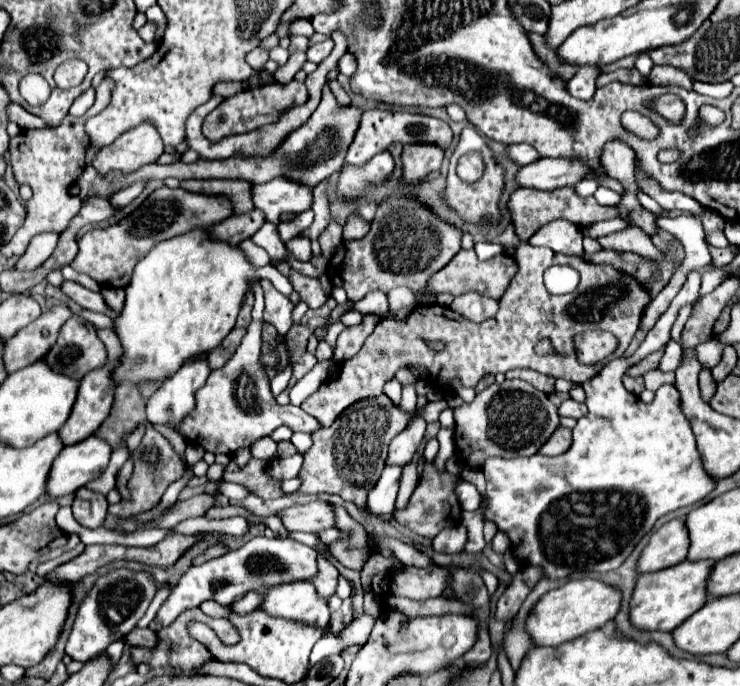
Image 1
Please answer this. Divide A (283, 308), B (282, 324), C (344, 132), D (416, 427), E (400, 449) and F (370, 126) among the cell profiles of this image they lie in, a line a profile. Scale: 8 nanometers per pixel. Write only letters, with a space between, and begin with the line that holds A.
A B
C
D E
F

